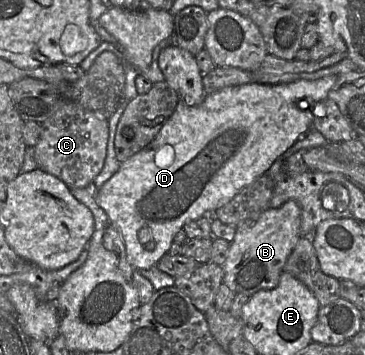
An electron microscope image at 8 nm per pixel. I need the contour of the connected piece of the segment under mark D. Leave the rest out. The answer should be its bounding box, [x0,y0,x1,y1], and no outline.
[97,75,337,270]

